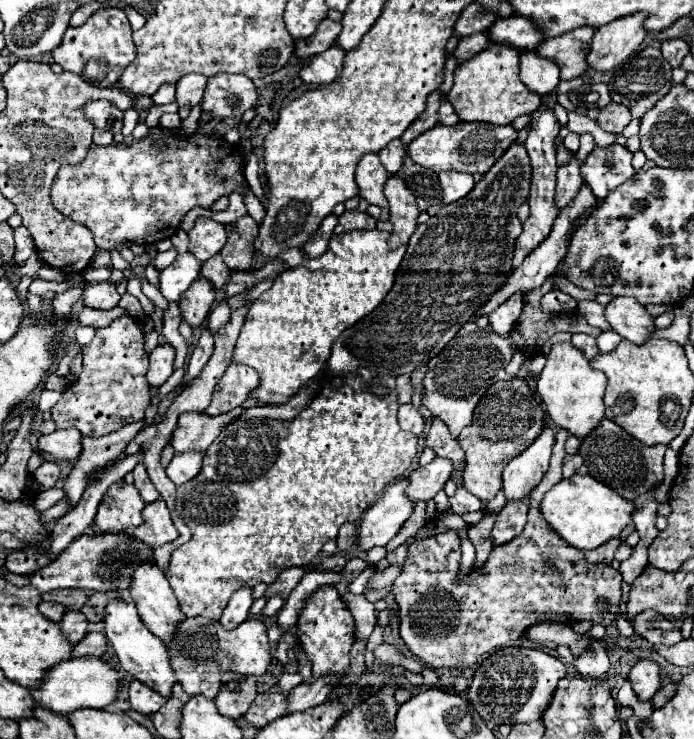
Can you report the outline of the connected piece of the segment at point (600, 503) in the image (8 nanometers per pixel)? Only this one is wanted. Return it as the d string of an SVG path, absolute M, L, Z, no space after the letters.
M578 473L558 482L546 492L542 500L542 514L548 524L578 550L594 550L606 544L608 540L620 536L620 532L632 522L634 512L634 502L622 498L618 492L600 484L596 478Z

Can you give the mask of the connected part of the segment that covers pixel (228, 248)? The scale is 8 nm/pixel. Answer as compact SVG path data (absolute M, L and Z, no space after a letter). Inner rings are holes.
M244 216L236 220L234 224L226 224L228 232L228 242L220 250L226 266L230 270L252 270L256 260L256 250L254 250L254 238L258 236L258 224L254 222L252 216Z

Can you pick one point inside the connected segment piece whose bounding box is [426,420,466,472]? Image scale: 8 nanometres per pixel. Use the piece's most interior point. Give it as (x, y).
(439, 439)

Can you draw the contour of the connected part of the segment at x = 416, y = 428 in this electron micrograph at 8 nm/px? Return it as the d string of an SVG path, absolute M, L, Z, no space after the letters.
M406 404L406 406L400 406L398 410L398 424L402 430L408 430L408 432L414 432L414 434L422 434L426 422L422 418L422 414L412 406L412 404Z

